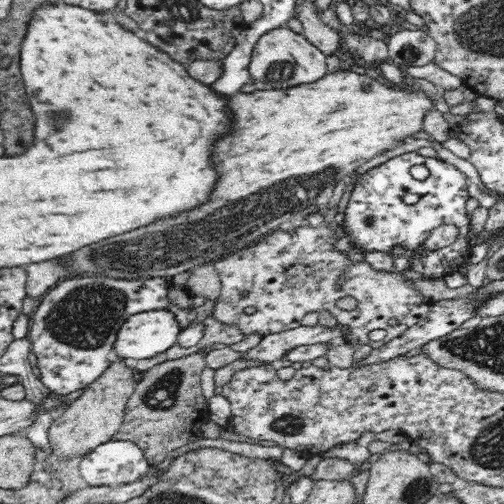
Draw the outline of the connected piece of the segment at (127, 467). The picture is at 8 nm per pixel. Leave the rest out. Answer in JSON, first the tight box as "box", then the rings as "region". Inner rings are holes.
{"box":[79,439,149,486],"region":[[[112,439],[82,456],[79,471],[88,486],[112,486],[140,480],[149,466],[134,442]]]}

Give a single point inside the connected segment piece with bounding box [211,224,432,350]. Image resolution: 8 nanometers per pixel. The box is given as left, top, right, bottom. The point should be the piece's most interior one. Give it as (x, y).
(267, 288)

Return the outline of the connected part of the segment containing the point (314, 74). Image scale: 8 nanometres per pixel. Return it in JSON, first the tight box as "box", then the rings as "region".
{"box":[249,25,327,88],"region":[[[284,25],[266,32],[254,45],[249,71],[253,82],[268,84],[269,88],[290,88],[304,82],[316,82],[327,73],[326,55],[304,35]]]}

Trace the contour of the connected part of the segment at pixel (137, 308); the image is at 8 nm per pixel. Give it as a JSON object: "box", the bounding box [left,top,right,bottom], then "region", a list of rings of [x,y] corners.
{"box":[27,276,196,394],"region":[[[78,276],[70,280],[60,281],[56,287],[47,290],[32,314],[32,326],[27,332],[31,341],[31,350],[37,358],[40,369],[39,378],[51,392],[70,394],[75,390],[80,392],[90,383],[97,381],[108,370],[113,361],[114,344],[123,322],[132,315],[150,312],[150,310],[166,310],[178,321],[180,331],[188,329],[190,322],[196,320],[196,310],[184,310],[168,300],[168,290],[173,286],[172,280],[164,277],[148,279],[120,279],[98,276]]]}

